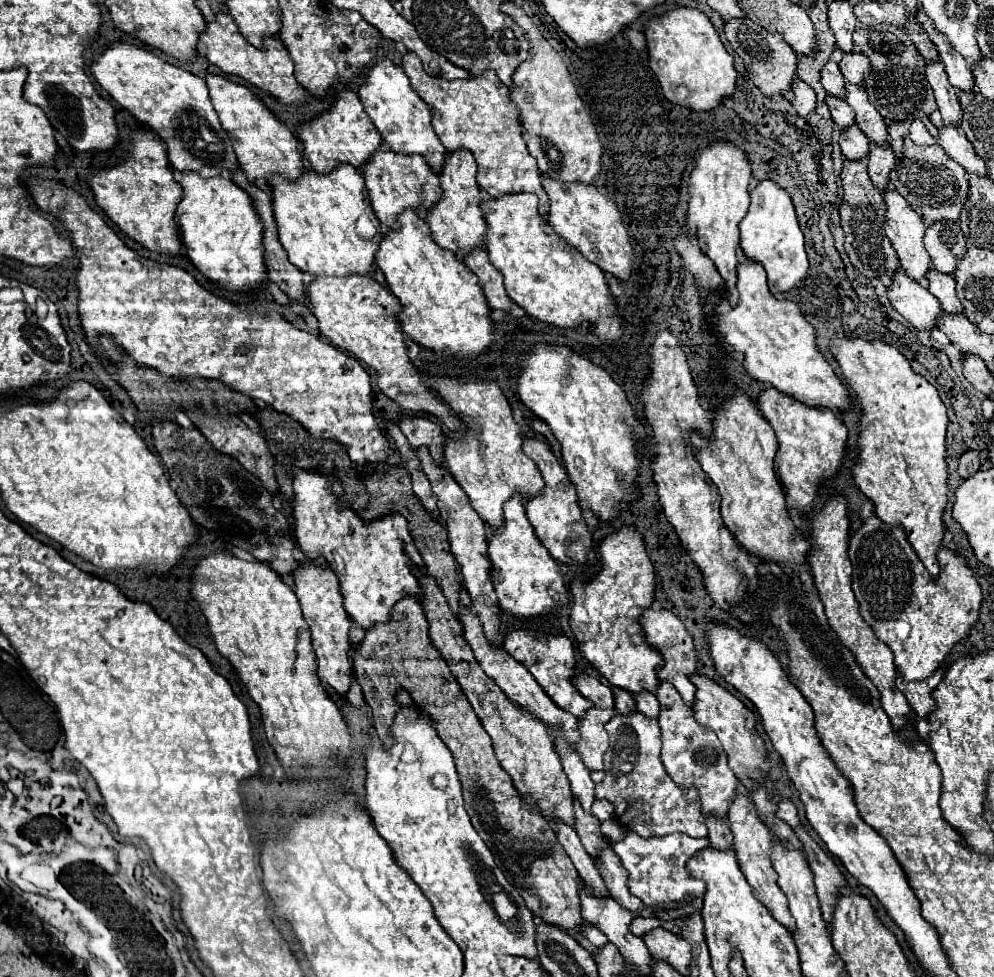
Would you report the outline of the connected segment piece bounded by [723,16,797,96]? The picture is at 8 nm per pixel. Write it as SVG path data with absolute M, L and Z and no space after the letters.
M747 16L743 18L731 18L723 24L723 32L731 44L731 48L743 58L749 80L765 94L787 94L791 90L791 82L795 78L795 66L797 66L797 54L793 48L779 36L777 32L767 32Z

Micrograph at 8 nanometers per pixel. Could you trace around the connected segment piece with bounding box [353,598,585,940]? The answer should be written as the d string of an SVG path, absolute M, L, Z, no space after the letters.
M405 598L395 604L391 622L375 624L365 632L363 644L353 650L355 676L371 710L373 728L377 730L383 746L391 748L391 726L395 714L399 714L395 698L399 690L409 692L413 704L421 714L431 718L439 738L451 750L471 824L493 852L495 862L509 884L523 896L525 906L533 912L533 916L579 940L581 926L585 924L579 898L581 878L563 846L559 846L551 822L547 822L535 808L527 810L521 794L511 782L511 776L497 762L489 734L475 716L461 686L451 676L447 662L431 644L427 632L429 624L419 602L415 598Z

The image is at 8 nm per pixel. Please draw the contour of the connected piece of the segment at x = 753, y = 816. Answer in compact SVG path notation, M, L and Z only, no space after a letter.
M745 794L745 796L735 796L731 808L729 808L729 826L733 830L733 836L735 836L735 854L737 854L737 862L741 866L741 872L743 876L747 878L749 886L753 888L755 896L769 908L771 916L783 924L791 934L795 932L795 920L791 918L789 910L787 910L787 898L785 894L779 890L777 886L777 874L771 866L771 846L773 846L773 834L771 830L759 820L757 816L757 810L755 810L755 804L751 800L751 794Z

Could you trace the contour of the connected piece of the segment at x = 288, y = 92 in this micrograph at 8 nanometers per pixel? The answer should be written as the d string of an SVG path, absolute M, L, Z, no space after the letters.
M217 14L215 22L207 22L207 30L205 34L201 34L201 42L205 46L207 60L221 68L223 74L235 74L247 84L265 90L269 96L277 98L283 104L301 106L307 102L307 92L295 80L295 64L291 62L289 52L277 38L265 38L265 48L259 50L239 34L237 24L229 14Z

